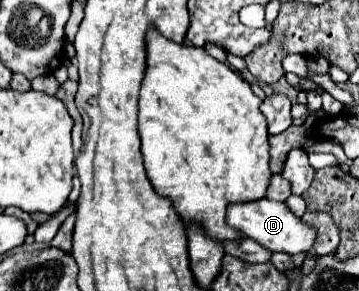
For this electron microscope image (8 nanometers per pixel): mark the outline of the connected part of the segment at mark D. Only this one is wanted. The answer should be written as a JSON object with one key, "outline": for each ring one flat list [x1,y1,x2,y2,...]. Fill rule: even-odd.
{"outline":[[261,198,257,202,239,202,229,204,227,208,227,226,241,232,245,238,251,238,265,246,271,252,287,252,287,254,299,254,307,252,315,242,315,230,297,218,285,202,273,202,267,198]]}

